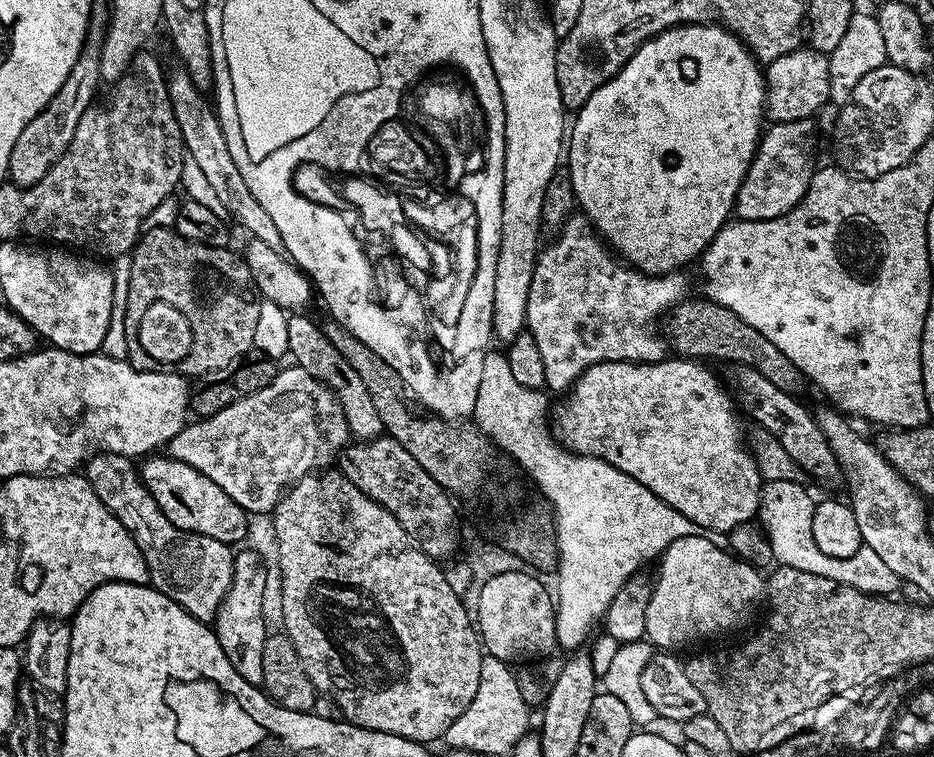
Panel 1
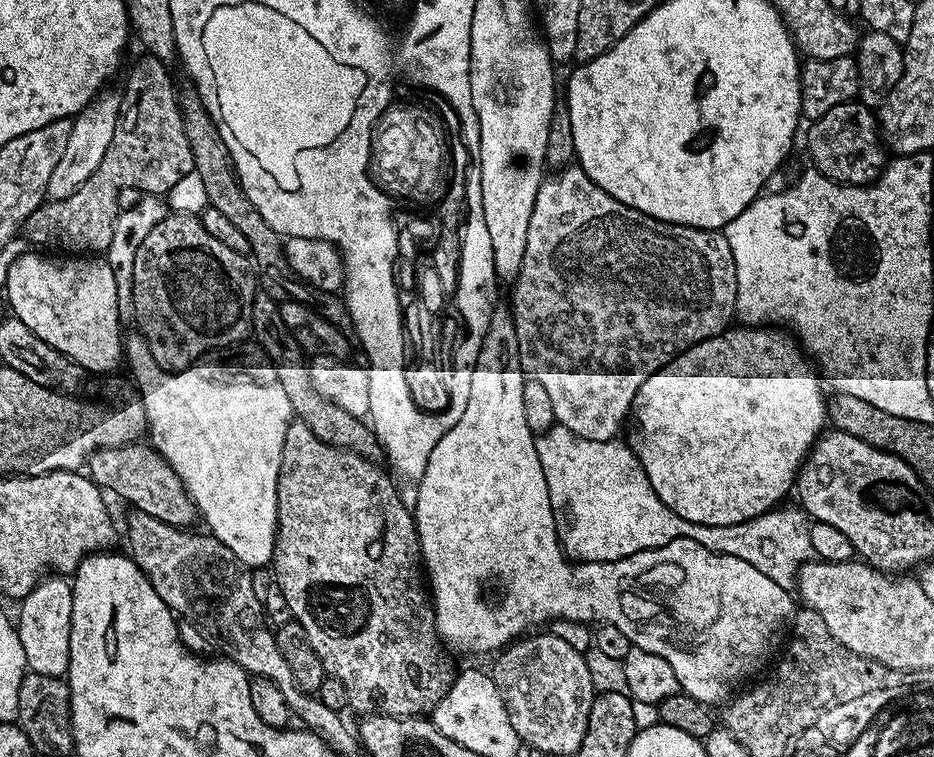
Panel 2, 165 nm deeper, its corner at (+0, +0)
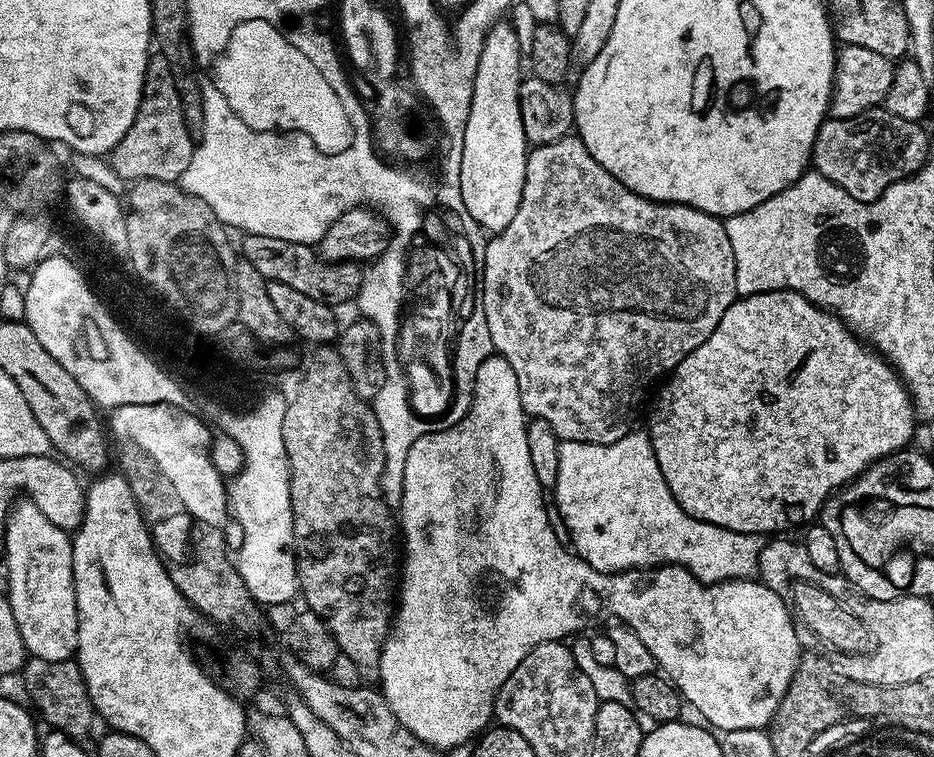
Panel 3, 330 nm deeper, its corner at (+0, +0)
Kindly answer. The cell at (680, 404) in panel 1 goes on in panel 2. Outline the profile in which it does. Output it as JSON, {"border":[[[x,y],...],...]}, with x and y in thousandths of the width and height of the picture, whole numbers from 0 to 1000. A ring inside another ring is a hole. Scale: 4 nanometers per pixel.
{"border":[[[822,431],[781,432],[769,444],[762,444],[758,449],[739,457],[721,473],[713,485],[706,486],[700,494],[696,494],[696,499],[692,499],[692,505],[687,505],[677,532],[675,554],[670,560],[670,585],[683,605],[683,610],[687,610],[687,621],[692,621],[696,642],[700,642],[700,653],[704,653],[707,662],[729,687],[740,692],[751,692],[757,697],[786,695],[806,687],[817,676],[825,676],[838,662],[835,659],[844,649],[846,651],[849,649],[857,618],[861,614],[865,598],[869,596],[869,588],[878,580],[888,559],[887,528],[884,522],[882,523],[882,513],[878,509],[877,499],[879,501],[875,487],[867,480],[866,472],[843,437],[828,436]]]}

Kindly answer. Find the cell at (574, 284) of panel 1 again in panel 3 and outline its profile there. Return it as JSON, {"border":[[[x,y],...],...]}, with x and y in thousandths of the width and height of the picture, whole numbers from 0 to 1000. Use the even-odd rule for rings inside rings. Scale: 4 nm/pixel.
{"border":[[[616,177],[604,180],[587,192],[573,193],[566,199],[563,214],[563,240],[559,246],[559,267],[555,267],[555,283],[550,283],[546,299],[530,308],[518,324],[518,408],[520,410],[520,431],[525,436],[527,458],[534,470],[542,473],[542,478],[546,478],[550,494],[555,494],[555,520],[559,520],[559,536],[562,546],[566,551],[589,557],[589,563],[593,563],[601,583],[613,581],[624,587],[652,587],[653,584],[662,584],[662,579],[678,569],[680,560],[677,559],[681,555],[681,543],[684,542],[685,532],[688,531],[690,522],[694,518],[694,511],[702,501],[706,503],[708,499],[714,498],[724,487],[726,478],[730,478],[730,473],[734,473],[734,468],[739,468],[747,457],[752,457],[752,452],[756,452],[756,446],[760,446],[760,441],[764,441],[764,431],[769,431],[769,425],[773,425],[773,415],[777,415],[777,410],[788,395],[790,392],[788,388],[786,330],[782,330],[782,314],[777,314],[775,291],[755,280],[748,280],[747,276],[741,275],[737,269],[711,269],[708,264],[694,264],[690,259],[679,256],[679,251],[666,246],[666,240],[662,240],[662,235],[657,235],[657,230],[653,230],[653,225],[649,225],[649,219],[636,214],[636,203],[632,203],[632,198],[627,198],[625,189]]]}

